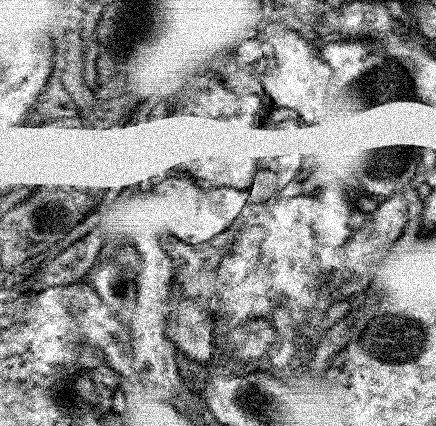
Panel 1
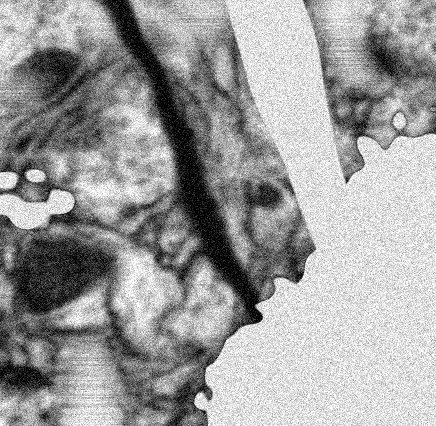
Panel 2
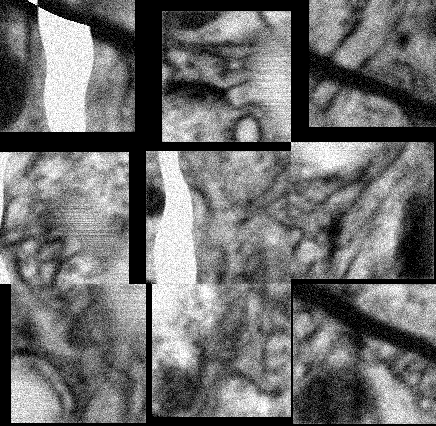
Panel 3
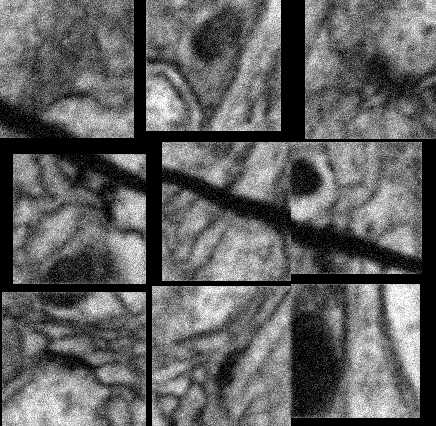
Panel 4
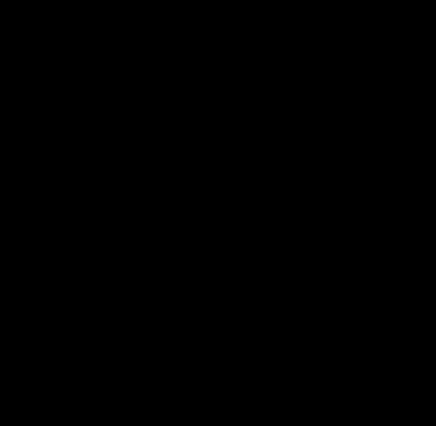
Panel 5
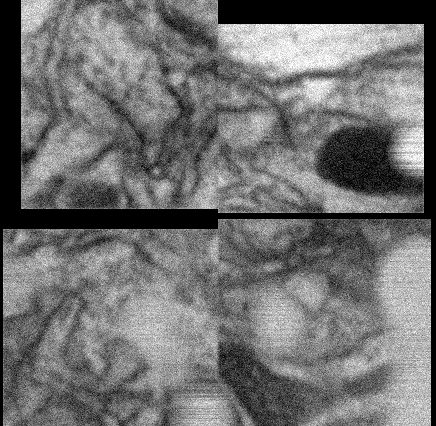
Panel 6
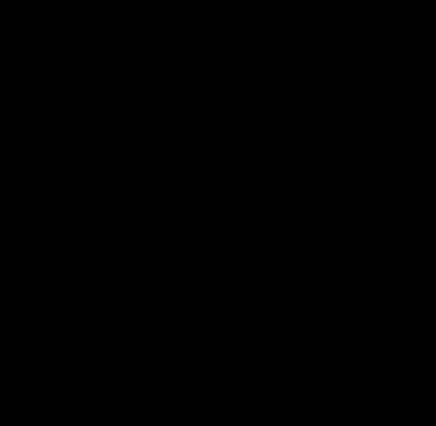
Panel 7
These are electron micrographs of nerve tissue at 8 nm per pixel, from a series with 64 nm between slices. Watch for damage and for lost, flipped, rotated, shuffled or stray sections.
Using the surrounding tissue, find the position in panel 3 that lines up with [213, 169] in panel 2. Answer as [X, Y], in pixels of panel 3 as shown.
[408, 0]

